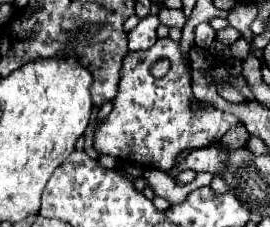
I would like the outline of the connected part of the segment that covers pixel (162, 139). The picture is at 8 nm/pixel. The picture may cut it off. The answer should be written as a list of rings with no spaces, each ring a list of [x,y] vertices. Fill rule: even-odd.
[[[158,38],[158,42],[144,52],[128,52],[122,70],[118,96],[114,98],[112,114],[96,128],[94,148],[100,154],[110,154],[118,160],[134,160],[144,168],[158,168],[170,172],[178,164],[178,154],[192,148],[210,146],[220,142],[220,138],[238,126],[240,120],[232,114],[224,114],[214,108],[214,104],[196,100],[192,94],[192,68],[190,56],[182,54],[180,42],[172,38]],[[166,56],[172,64],[170,72],[164,78],[154,78],[150,66]],[[180,90],[190,102],[180,102]],[[198,102],[198,110],[192,104]]]

